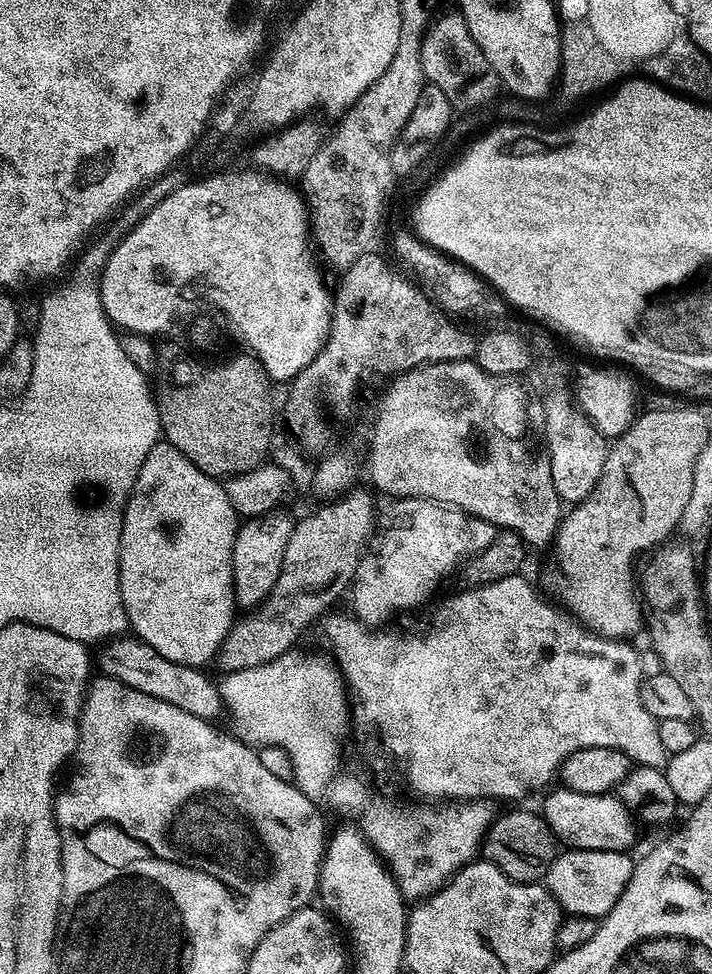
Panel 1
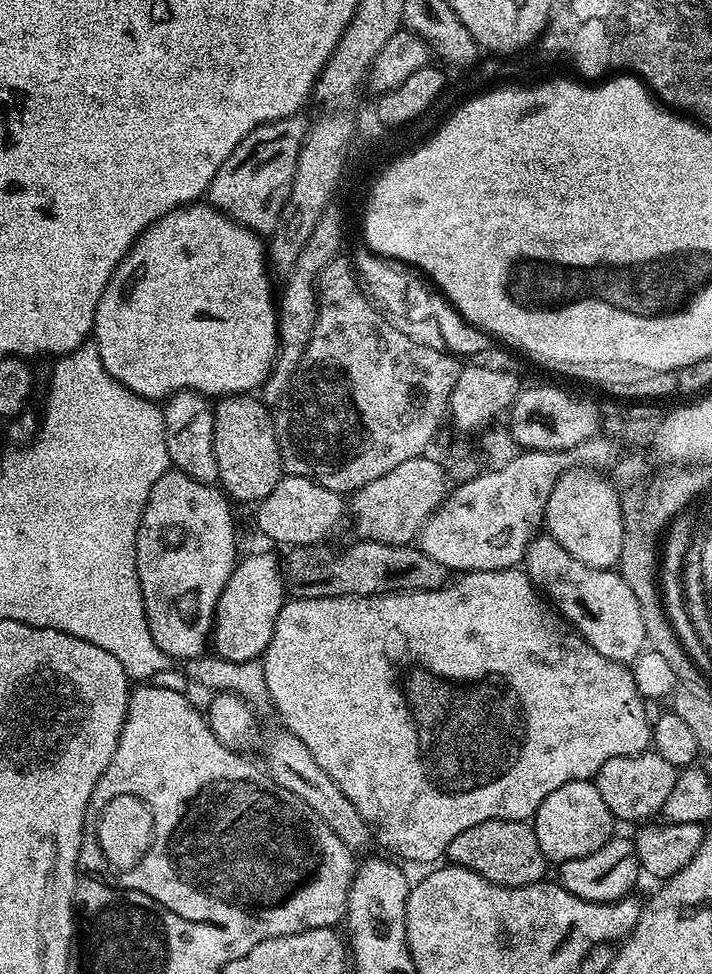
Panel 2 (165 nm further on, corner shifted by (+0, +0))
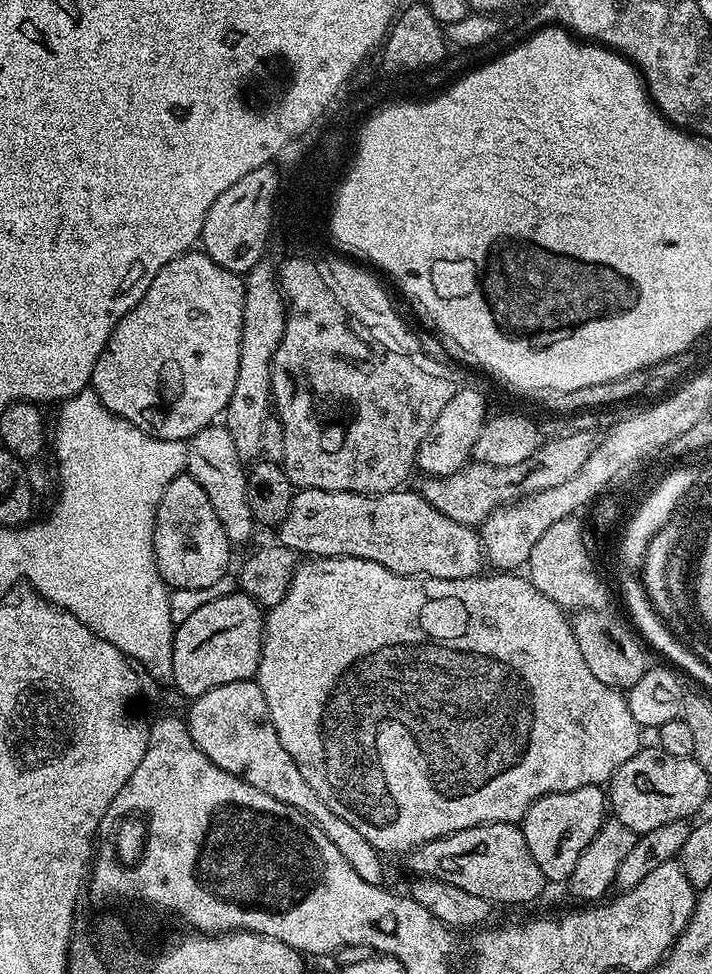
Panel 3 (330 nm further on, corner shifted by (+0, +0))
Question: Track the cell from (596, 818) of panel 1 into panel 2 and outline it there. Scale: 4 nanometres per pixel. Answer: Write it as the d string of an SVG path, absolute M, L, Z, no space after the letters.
M575 780L566 782L566 786L558 786L558 790L550 793L542 802L542 806L538 806L534 817L538 846L542 846L544 857L556 866L574 858L586 858L586 854L594 854L594 850L606 846L606 842L614 836L612 824L614 825L614 817L610 806L602 802L602 794L598 794L598 786L592 780Z

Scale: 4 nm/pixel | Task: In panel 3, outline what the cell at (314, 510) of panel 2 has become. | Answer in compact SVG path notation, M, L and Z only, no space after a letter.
M302 488L293 495L290 510L278 526L279 543L298 554L305 552L308 558L330 556L353 556L366 558L386 566L394 574L403 576L429 576L430 578L470 578L481 575L486 557L480 546L480 538L475 527L454 522L446 518L419 491L384 492L381 496L363 496L357 492L327 492L317 488Z

